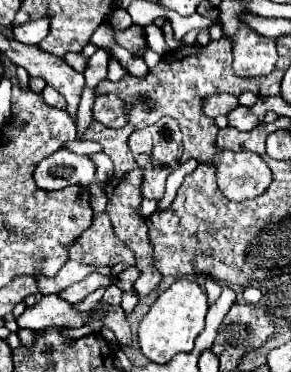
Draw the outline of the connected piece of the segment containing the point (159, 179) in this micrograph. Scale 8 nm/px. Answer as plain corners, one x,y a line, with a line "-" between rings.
168,168
144,170
144,184
142,184
144,198
162,198
166,176
168,176

